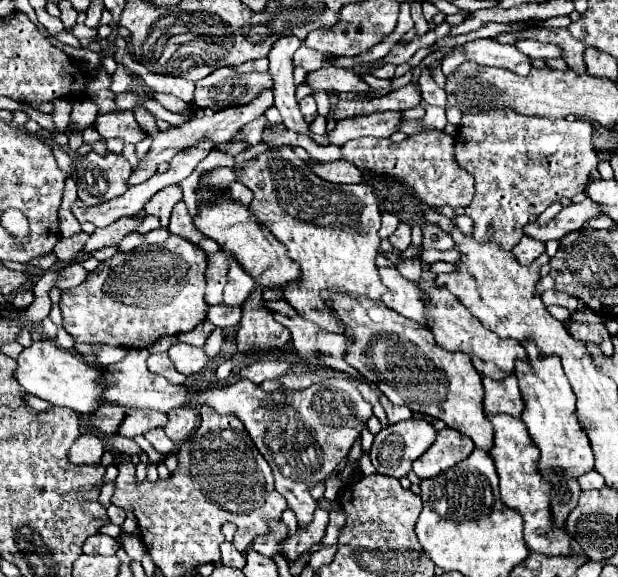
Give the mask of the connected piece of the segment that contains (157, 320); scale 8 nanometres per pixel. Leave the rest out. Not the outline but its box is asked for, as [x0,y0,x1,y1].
[62,235,208,349]

